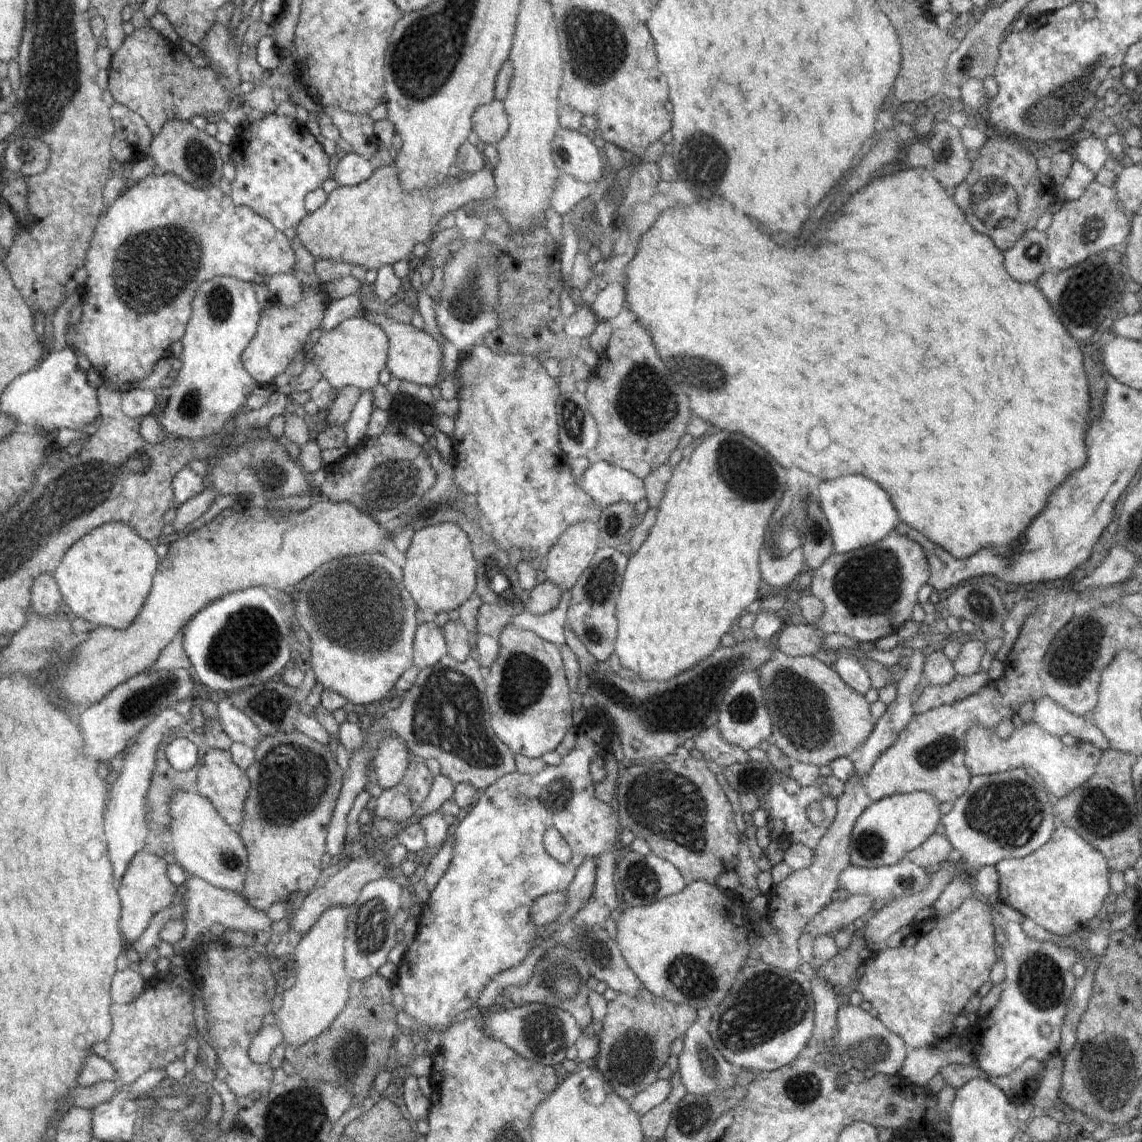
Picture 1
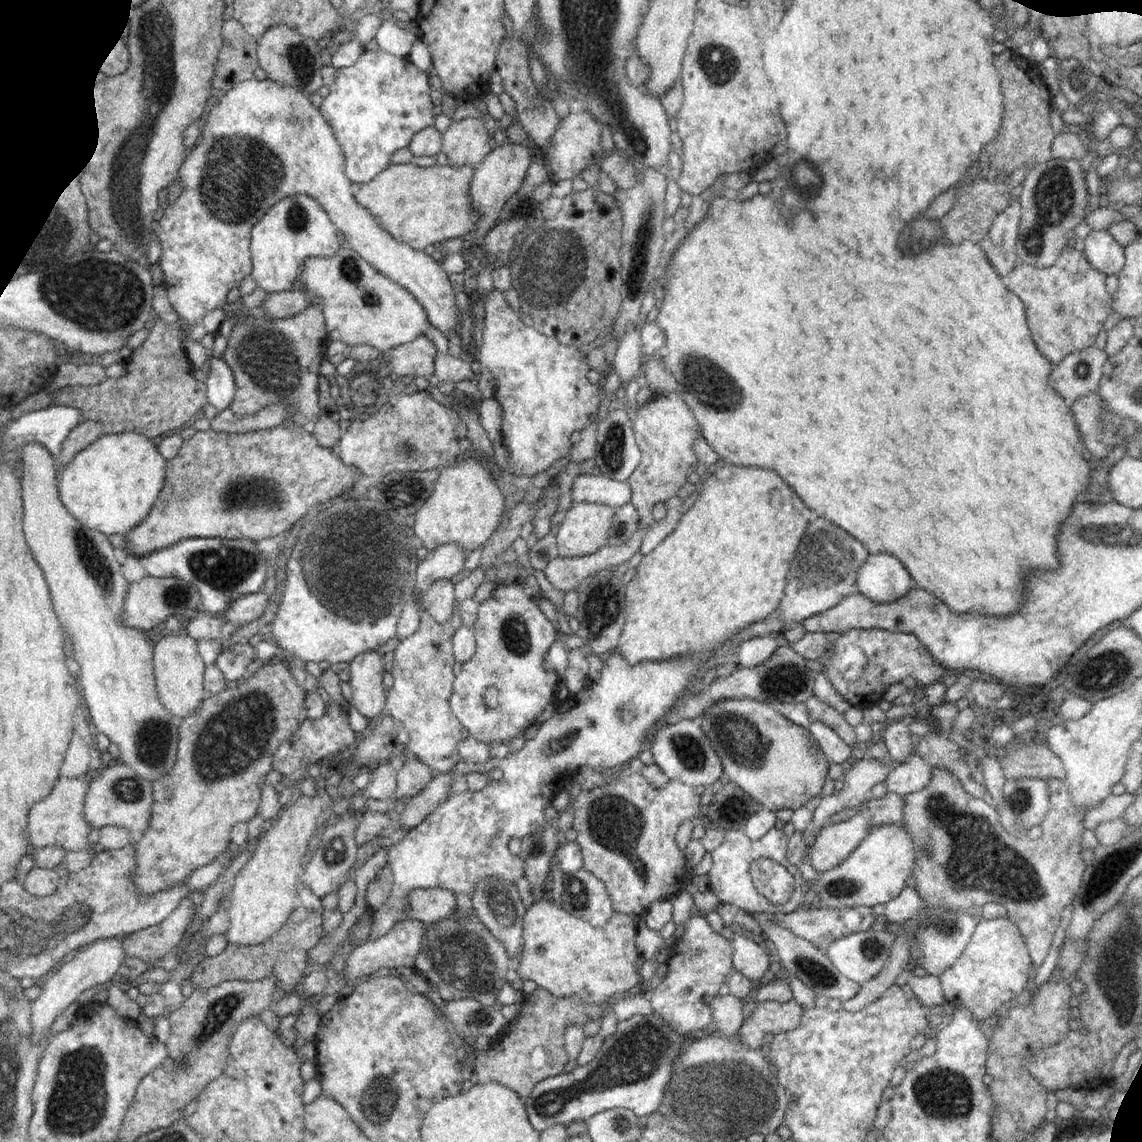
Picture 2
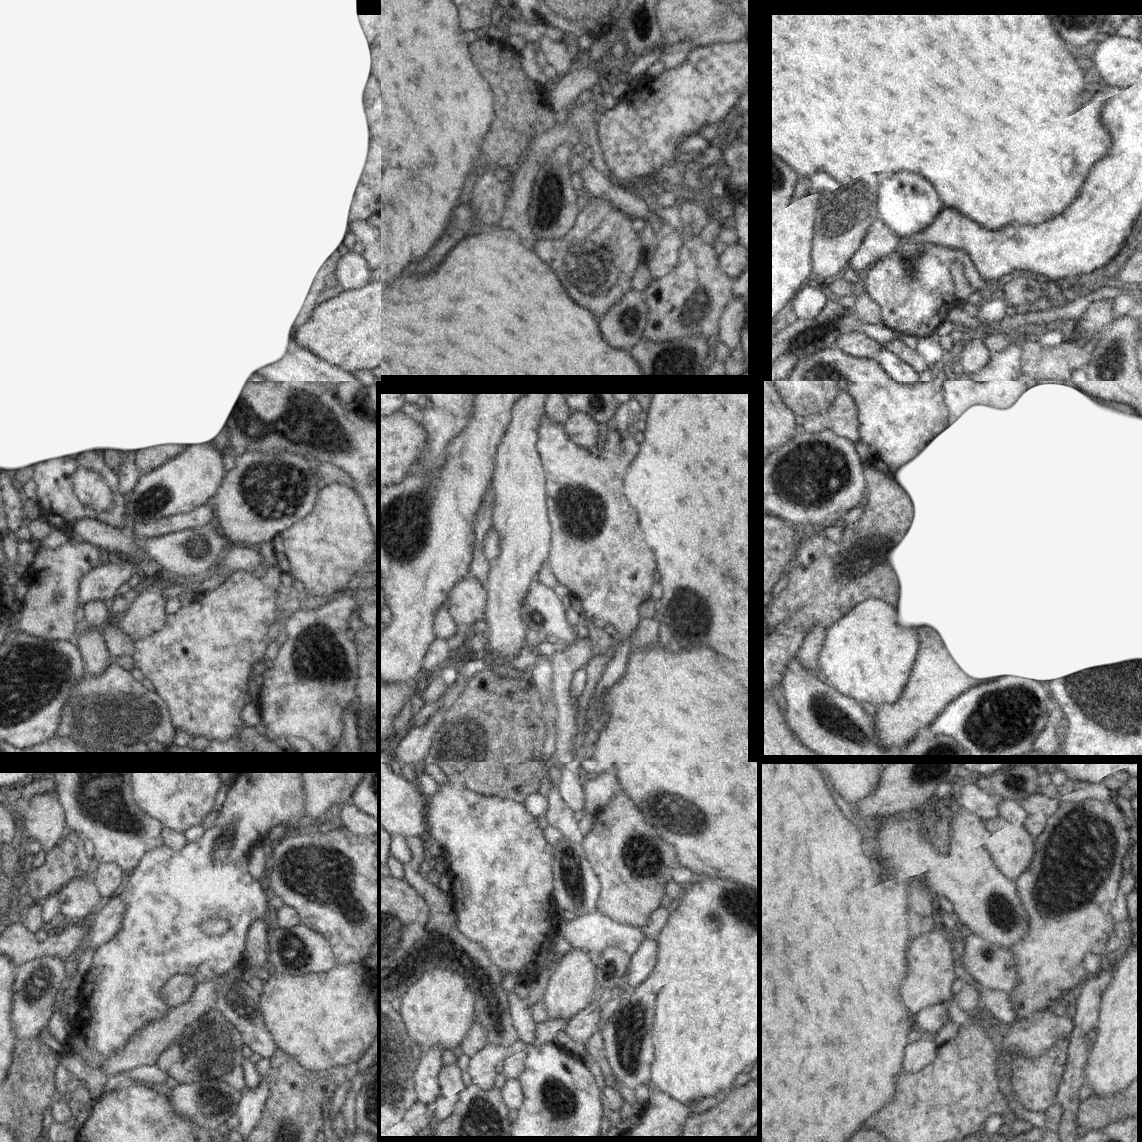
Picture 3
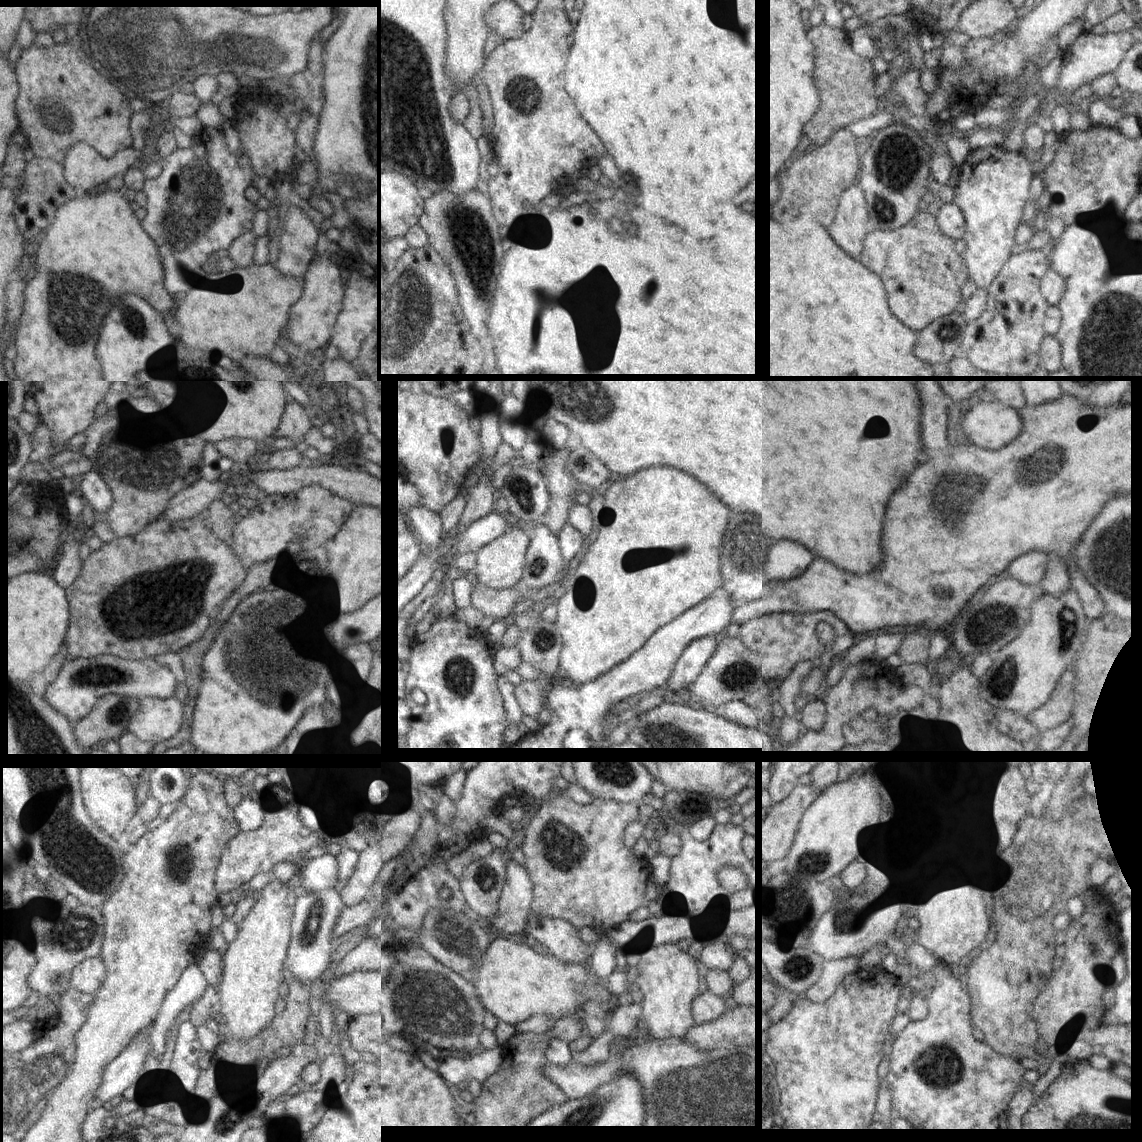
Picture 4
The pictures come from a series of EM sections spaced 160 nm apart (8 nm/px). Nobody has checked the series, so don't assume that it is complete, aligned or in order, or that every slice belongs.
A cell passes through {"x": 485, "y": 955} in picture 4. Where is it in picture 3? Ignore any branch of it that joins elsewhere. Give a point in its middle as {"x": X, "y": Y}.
{"x": 324, "y": 1020}

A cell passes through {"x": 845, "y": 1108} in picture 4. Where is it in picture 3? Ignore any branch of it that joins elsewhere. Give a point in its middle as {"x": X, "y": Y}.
{"x": 201, "y": 662}

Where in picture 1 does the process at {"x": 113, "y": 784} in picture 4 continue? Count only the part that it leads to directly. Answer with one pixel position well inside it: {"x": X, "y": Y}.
{"x": 220, "y": 780}

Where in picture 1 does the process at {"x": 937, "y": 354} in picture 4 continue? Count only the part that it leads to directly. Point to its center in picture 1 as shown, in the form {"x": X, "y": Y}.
{"x": 1029, "y": 257}

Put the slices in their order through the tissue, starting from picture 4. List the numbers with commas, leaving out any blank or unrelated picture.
4, 2, 3, 1

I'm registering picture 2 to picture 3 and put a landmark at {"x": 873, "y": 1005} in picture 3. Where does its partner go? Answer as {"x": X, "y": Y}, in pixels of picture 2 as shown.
{"x": 13, "y": 821}

